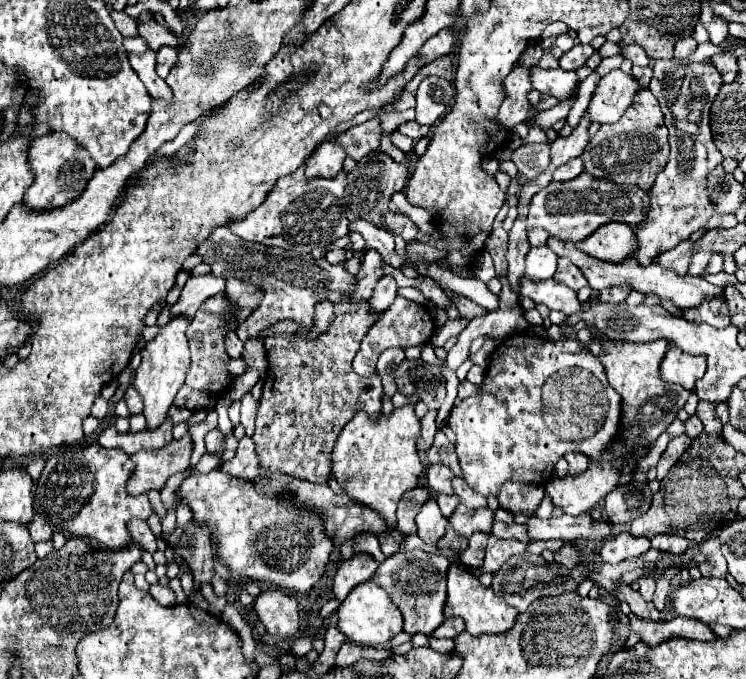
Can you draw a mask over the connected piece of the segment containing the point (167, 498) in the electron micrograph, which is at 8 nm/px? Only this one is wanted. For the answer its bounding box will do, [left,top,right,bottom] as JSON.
[160,470,193,511]

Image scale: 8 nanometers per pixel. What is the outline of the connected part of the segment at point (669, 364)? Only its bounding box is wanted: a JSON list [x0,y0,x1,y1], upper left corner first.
[661,347,705,391]

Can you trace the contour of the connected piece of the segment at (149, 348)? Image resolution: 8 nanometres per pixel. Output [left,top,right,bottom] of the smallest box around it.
[133,317,189,431]

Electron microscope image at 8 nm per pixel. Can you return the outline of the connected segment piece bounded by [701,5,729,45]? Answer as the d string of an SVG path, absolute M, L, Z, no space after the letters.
M707 5L701 7L701 23L709 33L709 41L713 45L721 45L727 39L727 21L723 17L715 17Z

